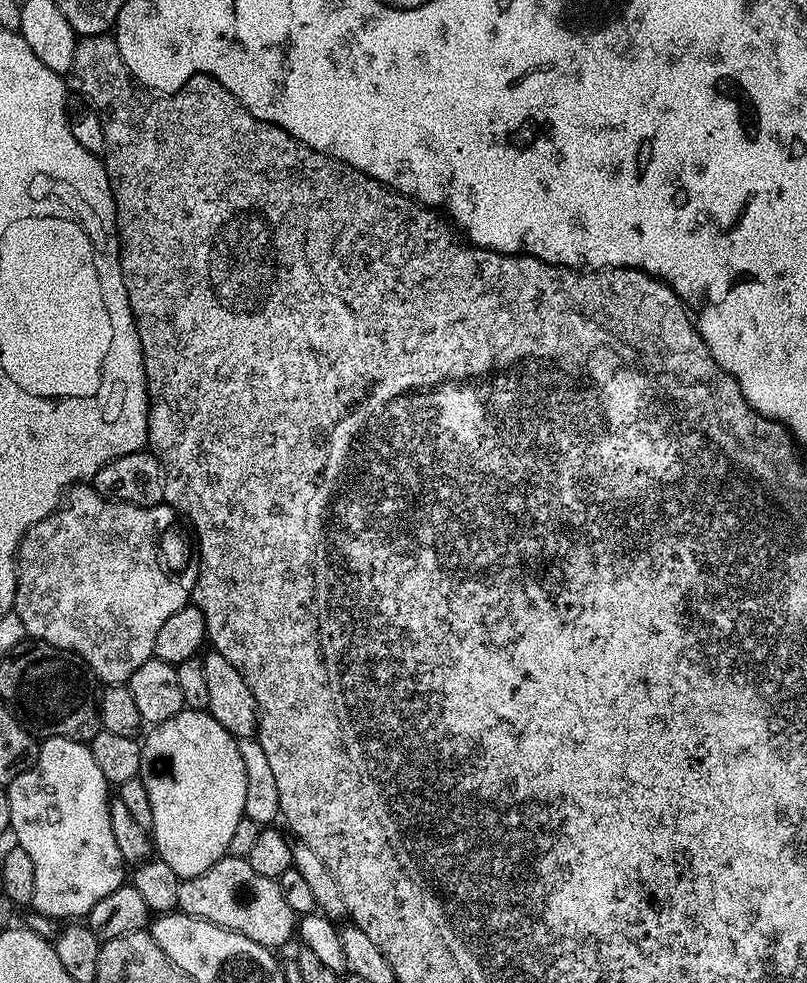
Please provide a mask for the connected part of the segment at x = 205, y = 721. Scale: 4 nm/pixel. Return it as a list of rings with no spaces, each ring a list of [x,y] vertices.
[[[185,710],[179,712],[178,714],[174,714],[174,718],[166,718],[166,722],[155,725],[149,732],[152,733],[146,738],[143,737],[142,740],[140,775],[138,778],[146,786],[146,794],[150,794],[150,810],[154,810],[154,822],[150,831],[154,841],[155,855],[159,859],[164,860],[166,866],[170,866],[170,870],[174,870],[176,876],[181,878],[200,876],[206,870],[210,870],[210,866],[214,866],[219,860],[224,859],[228,855],[230,837],[234,835],[234,830],[238,827],[238,822],[245,819],[246,816],[244,807],[248,804],[248,768],[244,765],[243,754],[240,753],[239,746],[241,747],[241,745],[238,743],[237,737],[231,736],[207,710]]]

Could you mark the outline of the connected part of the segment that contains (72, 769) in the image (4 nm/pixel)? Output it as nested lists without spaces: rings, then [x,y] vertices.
[[[57,736],[47,737],[40,744],[40,753],[35,762],[28,767],[25,772],[18,774],[14,779],[9,780],[7,785],[8,797],[10,798],[10,822],[12,823],[11,835],[16,835],[15,843],[22,850],[26,850],[26,854],[30,854],[30,862],[34,862],[34,898],[31,907],[37,913],[53,918],[57,922],[63,920],[71,921],[73,918],[87,917],[88,911],[98,902],[102,902],[110,894],[114,894],[114,890],[118,890],[126,880],[126,865],[122,854],[118,850],[118,842],[114,840],[114,829],[110,826],[110,812],[112,805],[110,803],[110,785],[108,779],[102,774],[102,770],[98,770],[98,762],[94,762],[94,754],[91,747],[87,743],[79,740],[71,740],[70,738],[58,738]]]

